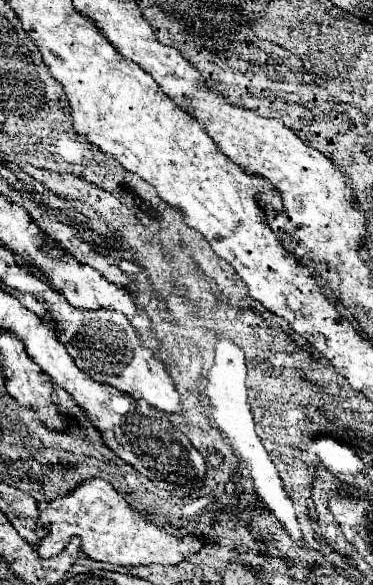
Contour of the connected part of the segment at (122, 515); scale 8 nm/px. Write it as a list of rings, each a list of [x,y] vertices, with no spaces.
[[[86,479],[68,495],[48,503],[48,507],[42,511],[42,521],[50,521],[48,535],[38,547],[42,557],[56,555],[66,547],[72,535],[78,535],[82,539],[82,551],[94,561],[106,561],[114,565],[178,565],[188,555],[200,551],[204,543],[204,535],[170,535],[166,529],[152,523],[148,515],[132,509],[126,499],[104,479]]]

